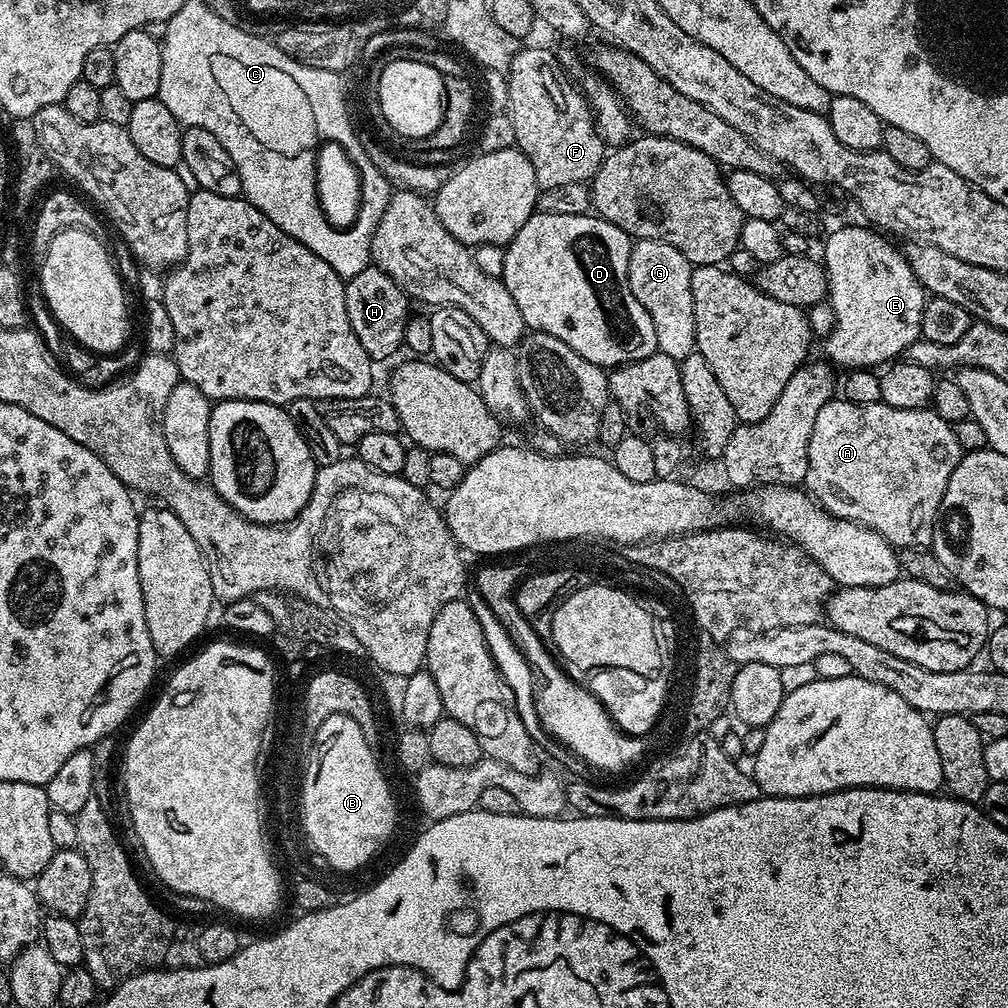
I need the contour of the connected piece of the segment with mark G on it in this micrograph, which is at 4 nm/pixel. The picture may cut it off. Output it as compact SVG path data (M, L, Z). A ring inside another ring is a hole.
M636 240L630 254L628 281L630 294L642 302L650 322L654 322L654 334L658 334L658 351L675 360L684 360L696 351L696 327L694 326L694 294L690 294L690 278L694 265L674 246L661 240Z

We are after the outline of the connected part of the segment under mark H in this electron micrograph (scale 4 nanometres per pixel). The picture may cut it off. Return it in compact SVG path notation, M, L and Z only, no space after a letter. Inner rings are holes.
M370 266L345 283L344 293L350 326L354 326L354 334L358 334L358 342L362 342L362 350L366 350L370 359L380 362L396 351L401 351L410 315L410 298L400 289L398 282L394 282L394 278L390 278L390 274L386 274L381 268Z

